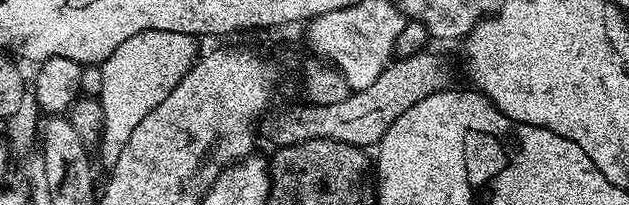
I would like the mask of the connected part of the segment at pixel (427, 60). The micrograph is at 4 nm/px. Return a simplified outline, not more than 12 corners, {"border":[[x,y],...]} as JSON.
{"border":[[426,48],[394,57],[339,104],[269,112],[259,134],[376,147],[453,70]]}

